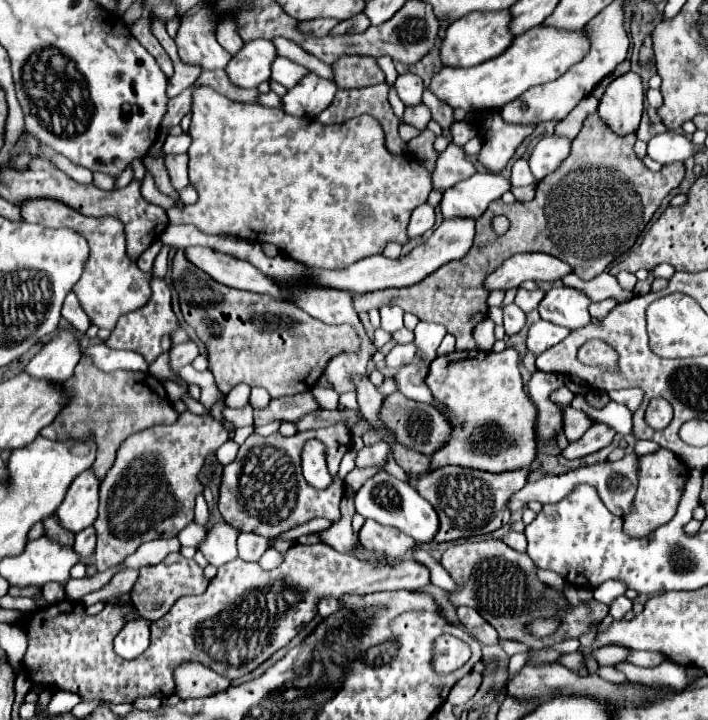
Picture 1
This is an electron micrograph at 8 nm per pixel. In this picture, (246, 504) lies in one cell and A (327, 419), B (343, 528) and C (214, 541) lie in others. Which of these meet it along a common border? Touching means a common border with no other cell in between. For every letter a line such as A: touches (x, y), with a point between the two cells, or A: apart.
A: touches (328, 426)
B: touches (339, 507)
C: touches (232, 525)

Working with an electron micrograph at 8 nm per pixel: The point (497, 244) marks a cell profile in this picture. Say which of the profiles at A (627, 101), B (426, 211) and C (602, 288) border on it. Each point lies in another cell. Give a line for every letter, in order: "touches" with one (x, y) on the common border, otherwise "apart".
A: touches (610, 129)
B: apart
C: touches (591, 278)

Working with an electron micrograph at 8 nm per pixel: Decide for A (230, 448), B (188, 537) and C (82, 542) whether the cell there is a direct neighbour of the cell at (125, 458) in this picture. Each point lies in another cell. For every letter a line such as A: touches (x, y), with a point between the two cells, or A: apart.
A: touches (220, 445)
B: touches (184, 526)
C: touches (95, 540)

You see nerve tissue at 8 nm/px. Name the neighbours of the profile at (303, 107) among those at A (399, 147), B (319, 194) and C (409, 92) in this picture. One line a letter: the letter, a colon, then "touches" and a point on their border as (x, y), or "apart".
A: touches (329, 104)
B: touches (296, 115)
C: apart

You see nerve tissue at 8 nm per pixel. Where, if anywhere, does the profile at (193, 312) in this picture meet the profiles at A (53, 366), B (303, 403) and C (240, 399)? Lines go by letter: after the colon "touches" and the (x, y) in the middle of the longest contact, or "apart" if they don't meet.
A: apart
B: touches (291, 394)
C: touches (236, 385)

